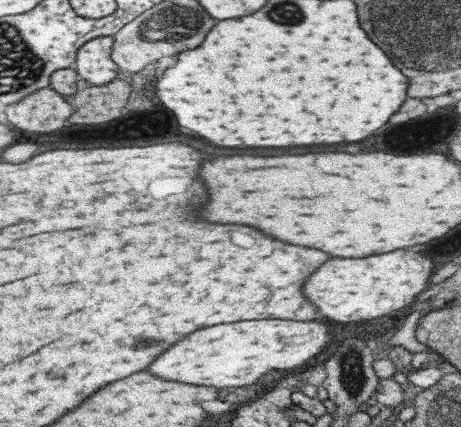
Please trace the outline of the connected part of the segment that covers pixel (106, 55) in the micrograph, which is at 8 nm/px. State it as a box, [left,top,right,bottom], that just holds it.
[73,36,118,85]

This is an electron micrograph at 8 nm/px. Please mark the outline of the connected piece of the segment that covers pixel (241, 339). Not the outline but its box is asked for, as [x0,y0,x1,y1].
[147,320,331,386]

